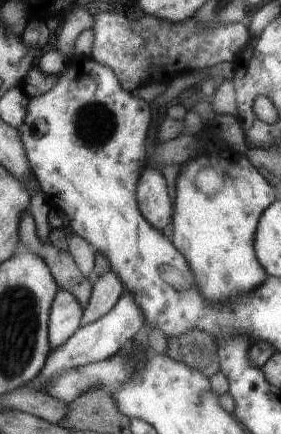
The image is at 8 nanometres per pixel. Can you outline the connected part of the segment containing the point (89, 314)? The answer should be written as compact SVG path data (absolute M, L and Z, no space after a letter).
M112 267L109 271L102 273L93 283L93 294L88 306L85 307L81 326L92 324L100 317L106 316L110 309L117 305L125 291L124 283Z

